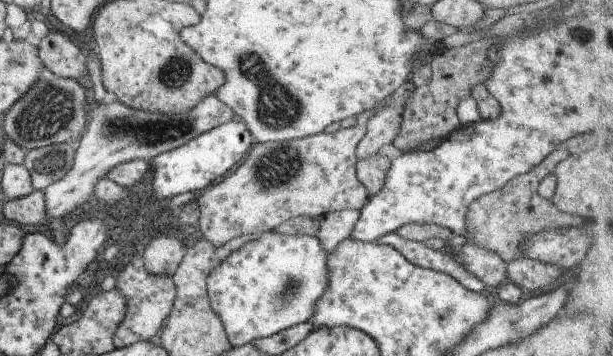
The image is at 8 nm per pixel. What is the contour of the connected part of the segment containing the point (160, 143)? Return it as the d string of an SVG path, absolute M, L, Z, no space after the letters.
M90 95L86 113L86 128L82 136L74 143L73 162L70 169L60 180L46 186L42 190L44 198L44 214L47 219L62 218L76 210L86 202L92 201L94 184L104 178L112 166L128 160L150 161L150 158L173 150L186 144L196 136L208 132L216 126L232 120L232 110L216 96L209 95L194 108L180 114L142 112L120 104L115 98L108 96L100 104L96 104Z

